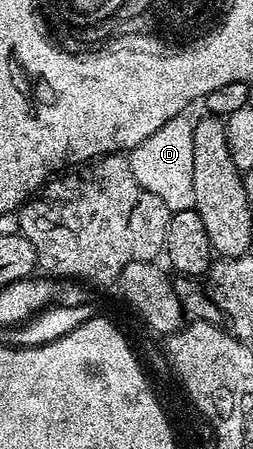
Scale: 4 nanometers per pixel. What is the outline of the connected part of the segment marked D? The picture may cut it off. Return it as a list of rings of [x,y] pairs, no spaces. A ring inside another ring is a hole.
[[[181,114],[170,118],[146,142],[127,153],[130,170],[134,170],[134,178],[150,194],[158,194],[162,202],[166,202],[168,211],[173,213],[178,210],[195,208],[194,202],[194,134],[192,133],[193,121],[187,120],[187,115]]]

